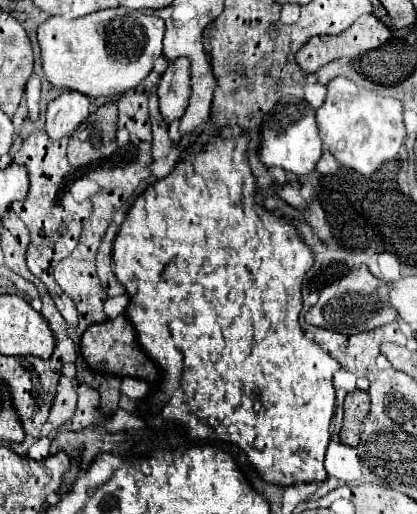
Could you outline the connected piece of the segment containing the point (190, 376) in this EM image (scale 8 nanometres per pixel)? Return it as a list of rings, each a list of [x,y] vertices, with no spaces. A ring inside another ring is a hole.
[[[239,134],[235,138],[213,136],[201,150],[187,150],[185,156],[177,160],[177,166],[171,170],[171,174],[157,180],[151,188],[147,188],[129,208],[127,218],[119,226],[117,238],[113,242],[113,268],[117,280],[125,286],[125,290],[131,296],[131,306],[127,308],[127,316],[137,326],[139,342],[143,350],[163,370],[161,372],[163,380],[159,384],[159,390],[149,398],[149,410],[161,412],[163,422],[177,422],[193,440],[209,438],[209,430],[211,430],[213,438],[221,438],[237,444],[247,454],[249,462],[257,468],[261,478],[267,482],[279,486],[293,486],[299,482],[321,482],[327,478],[323,458],[331,438],[329,424],[335,412],[333,374],[341,366],[313,340],[307,340],[299,326],[299,312],[303,308],[301,284],[307,270],[315,262],[315,254],[299,236],[299,230],[293,222],[279,218],[275,212],[267,212],[265,208],[261,208],[261,204],[255,202],[257,178],[253,176],[249,166],[247,144],[249,144],[249,134]]]

